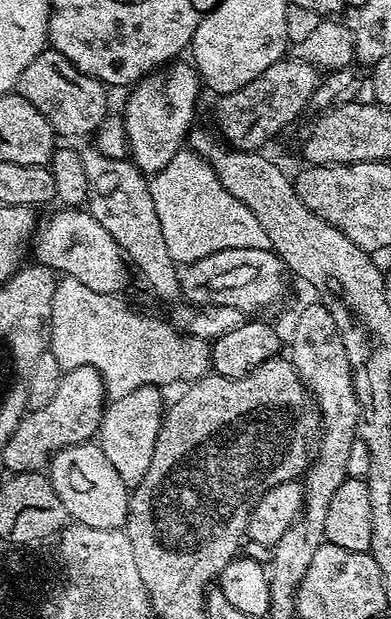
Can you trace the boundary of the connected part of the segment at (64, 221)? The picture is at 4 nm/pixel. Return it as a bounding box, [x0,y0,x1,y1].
[38,206,130,296]

